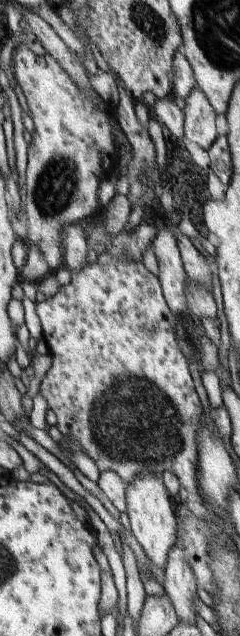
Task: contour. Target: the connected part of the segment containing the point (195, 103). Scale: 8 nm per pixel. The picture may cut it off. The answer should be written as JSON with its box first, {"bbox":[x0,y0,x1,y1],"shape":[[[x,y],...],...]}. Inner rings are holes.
{"bbox":[183,88,219,150],"shape":[[[194,88],[190,95],[185,97],[183,112],[185,115],[184,139],[188,138],[208,150],[219,136],[216,130],[217,113],[200,88]]]}

